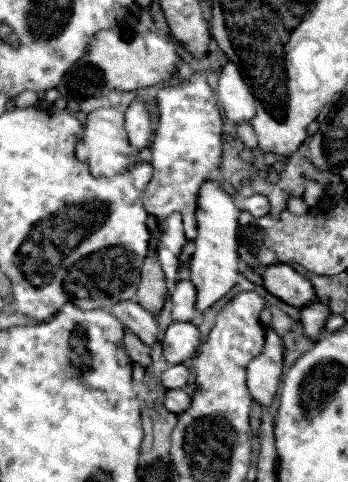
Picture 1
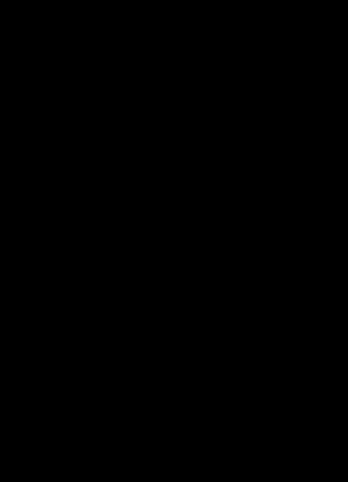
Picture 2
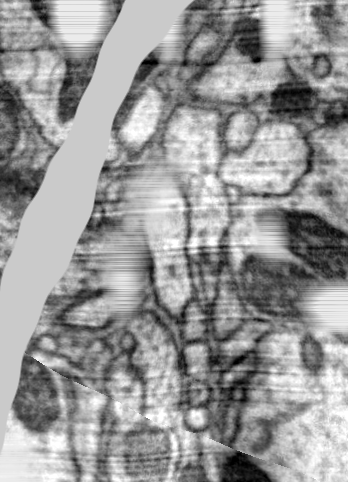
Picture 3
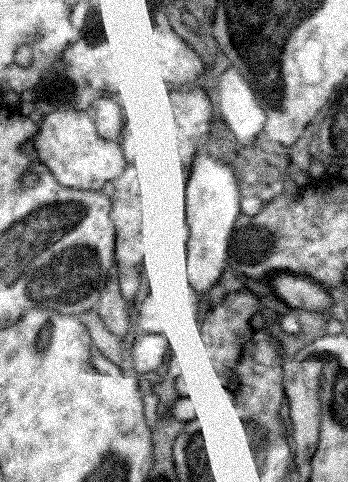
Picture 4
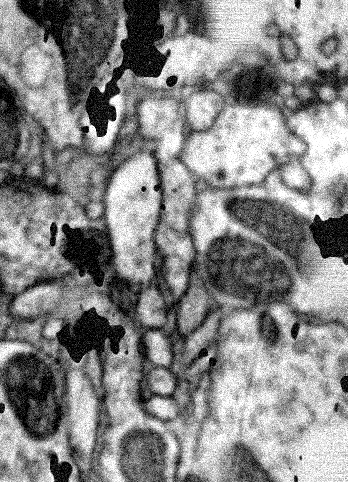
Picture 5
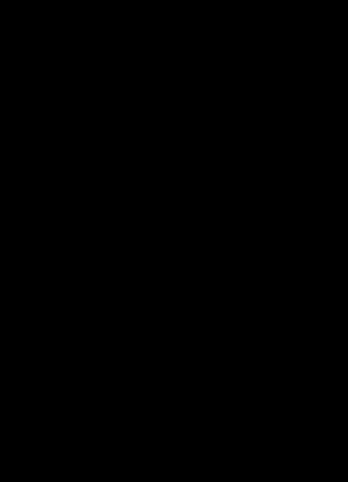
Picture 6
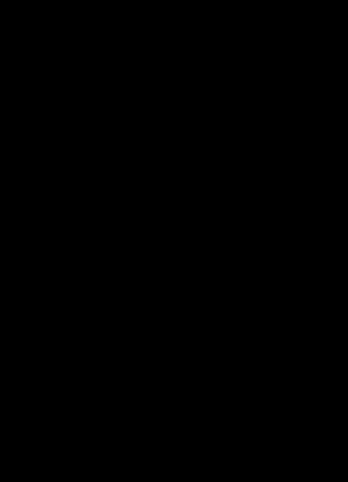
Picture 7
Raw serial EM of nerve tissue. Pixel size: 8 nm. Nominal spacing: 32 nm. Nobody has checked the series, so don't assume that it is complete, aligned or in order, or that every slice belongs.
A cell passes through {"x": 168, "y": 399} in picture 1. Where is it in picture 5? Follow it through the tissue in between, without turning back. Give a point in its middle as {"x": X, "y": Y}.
{"x": 163, "y": 408}

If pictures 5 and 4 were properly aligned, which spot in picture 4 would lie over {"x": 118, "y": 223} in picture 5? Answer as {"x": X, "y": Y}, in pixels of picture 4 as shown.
{"x": 223, "y": 221}

